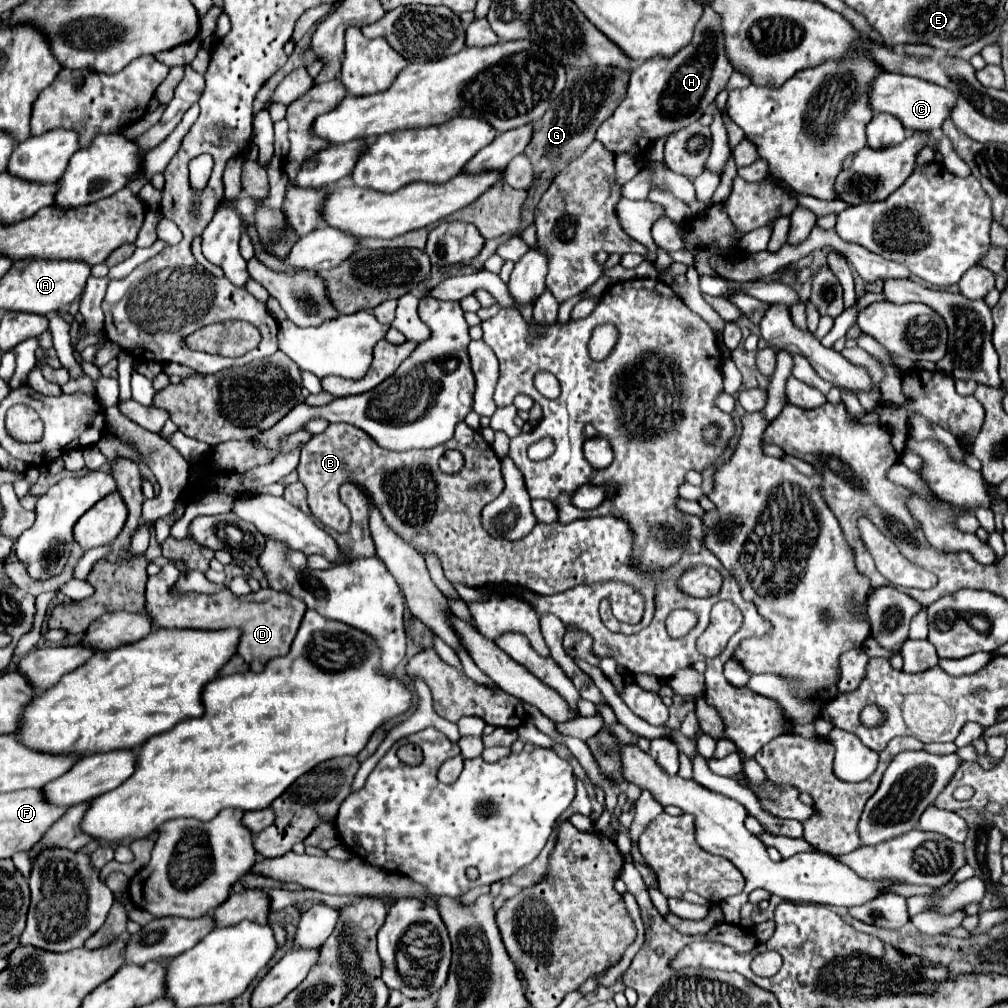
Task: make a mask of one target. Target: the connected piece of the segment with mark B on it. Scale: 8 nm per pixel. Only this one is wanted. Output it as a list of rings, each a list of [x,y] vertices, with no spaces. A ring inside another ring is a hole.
[[[464,422],[456,426],[456,434],[452,440],[448,440],[442,446],[436,446],[432,450],[406,450],[406,452],[392,452],[380,448],[364,430],[352,426],[352,424],[330,424],[322,434],[312,436],[312,440],[304,446],[300,454],[300,466],[298,466],[298,476],[300,482],[308,490],[308,506],[312,514],[324,524],[334,528],[340,534],[346,534],[350,530],[350,510],[342,504],[340,500],[340,486],[346,482],[360,484],[362,488],[368,490],[368,494],[374,498],[376,508],[384,516],[384,522],[402,538],[408,540],[416,552],[422,556],[426,554],[436,554],[446,578],[452,584],[462,584],[468,588],[484,588],[484,586],[496,586],[496,584],[512,584],[512,586],[522,586],[528,588],[536,594],[558,594],[566,592],[578,584],[594,584],[594,582],[604,582],[604,580],[620,580],[630,586],[634,586],[644,598],[646,598],[646,608],[644,616],[638,624],[626,624],[618,622],[610,610],[602,610],[602,621],[612,632],[622,634],[636,634],[644,626],[650,624],[652,614],[654,614],[654,582],[646,576],[640,576],[636,570],[628,566],[630,560],[630,550],[632,550],[632,532],[624,524],[624,520],[614,518],[614,516],[600,516],[600,518],[584,518],[576,520],[570,524],[536,524],[536,528],[522,540],[518,542],[508,542],[508,540],[494,540],[480,524],[480,510],[496,500],[500,492],[504,490],[504,478],[500,472],[500,460],[496,452],[490,448],[490,444],[482,438],[480,432],[468,428]],[[454,446],[454,450],[464,454],[464,468],[458,474],[442,474],[438,470],[438,460],[440,456]],[[476,482],[488,482],[488,488],[484,492],[470,492],[470,486]]]

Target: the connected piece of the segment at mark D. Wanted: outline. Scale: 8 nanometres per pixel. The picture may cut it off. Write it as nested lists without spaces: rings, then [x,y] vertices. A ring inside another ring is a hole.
[[[174,564],[162,566],[156,576],[150,576],[146,586],[146,606],[144,614],[152,620],[152,628],[190,628],[190,630],[226,630],[236,628],[242,632],[238,654],[250,664],[252,672],[262,672],[262,668],[278,656],[286,656],[300,620],[306,612],[302,600],[276,590],[258,590],[248,596],[236,596],[230,590],[218,594],[170,594],[170,586],[178,578],[178,568]]]

